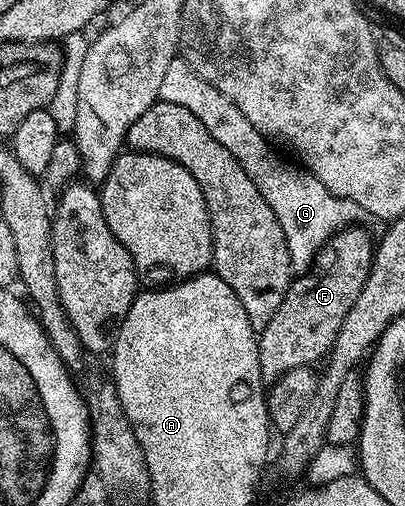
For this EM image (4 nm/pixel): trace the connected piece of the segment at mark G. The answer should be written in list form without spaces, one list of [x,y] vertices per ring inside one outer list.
[[[177,56],[167,65],[159,101],[178,104],[178,108],[186,108],[190,112],[194,112],[194,116],[198,116],[198,120],[202,120],[202,124],[206,124],[206,132],[210,132],[210,136],[214,136],[214,140],[218,140],[218,144],[222,144],[222,148],[226,148],[226,152],[230,152],[230,156],[234,156],[234,160],[238,160],[238,164],[242,164],[246,176],[250,176],[250,180],[254,180],[254,188],[258,188],[258,192],[262,192],[262,200],[266,200],[266,204],[270,204],[274,216],[278,216],[278,224],[282,224],[280,234],[284,237],[284,248],[290,256],[293,275],[299,276],[305,273],[315,262],[316,255],[319,254],[321,248],[338,231],[363,223],[362,220],[365,221],[364,209],[358,204],[354,204],[354,200],[334,196],[334,192],[326,189],[307,170],[298,168],[298,171],[294,172],[290,167],[283,166],[282,163],[274,160],[272,152],[268,148],[269,141],[260,130],[254,128],[254,124],[250,124],[250,120],[246,120],[246,116],[242,116],[242,112],[238,112],[238,108],[230,100],[226,100],[226,96],[222,96],[222,92],[218,92],[218,88],[214,88],[214,84],[202,80],[202,76],[198,76],[198,72],[194,72],[194,68],[190,68],[190,64],[184,57]]]

